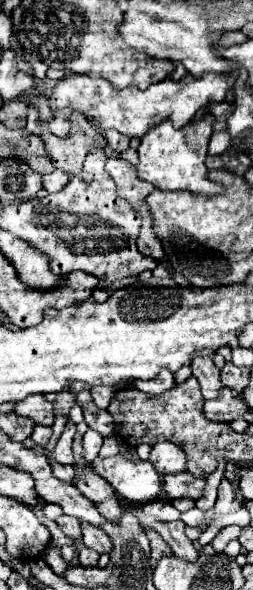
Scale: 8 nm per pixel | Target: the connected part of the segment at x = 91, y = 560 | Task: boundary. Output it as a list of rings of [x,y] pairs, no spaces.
[[[82,545],[82,547],[78,549],[78,561],[80,561],[80,565],[84,565],[84,567],[96,567],[96,563],[98,563],[98,553]]]

